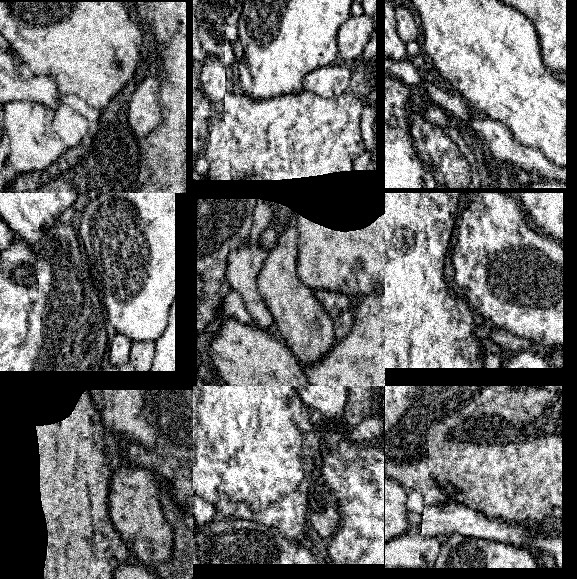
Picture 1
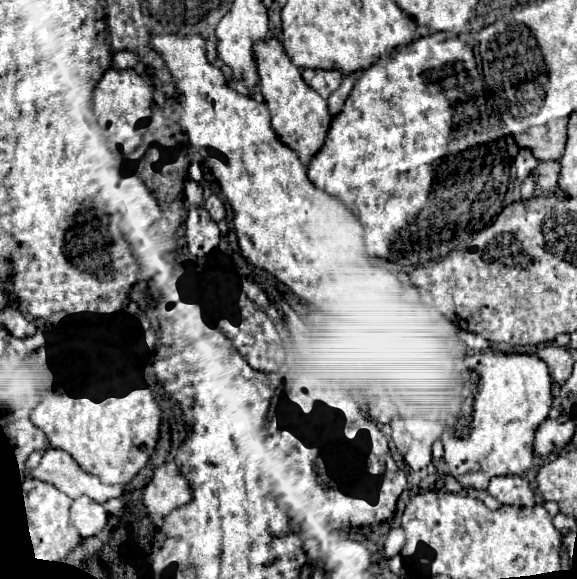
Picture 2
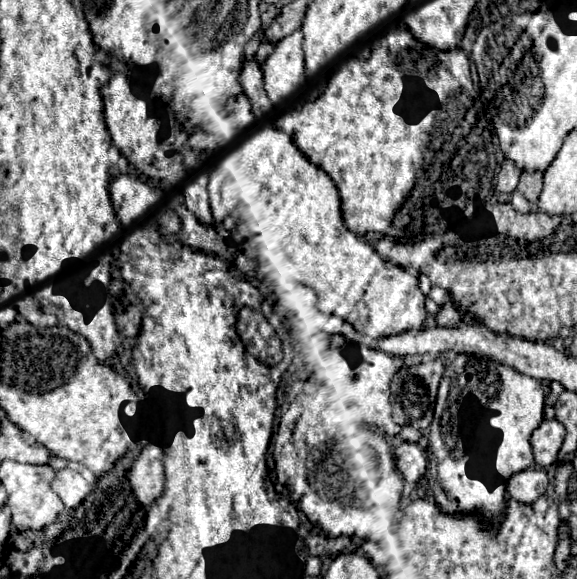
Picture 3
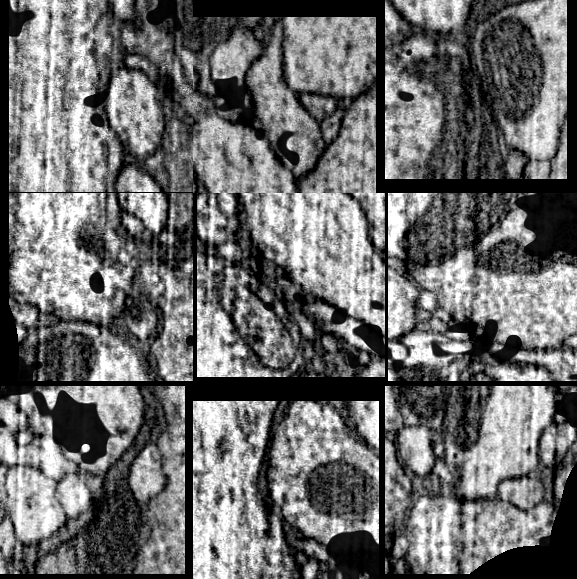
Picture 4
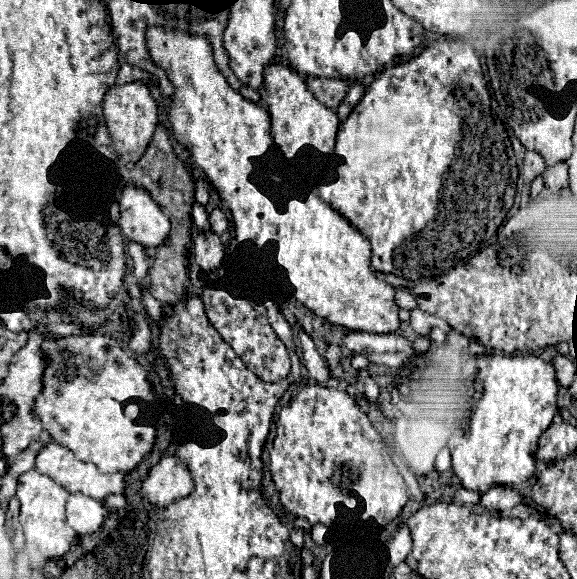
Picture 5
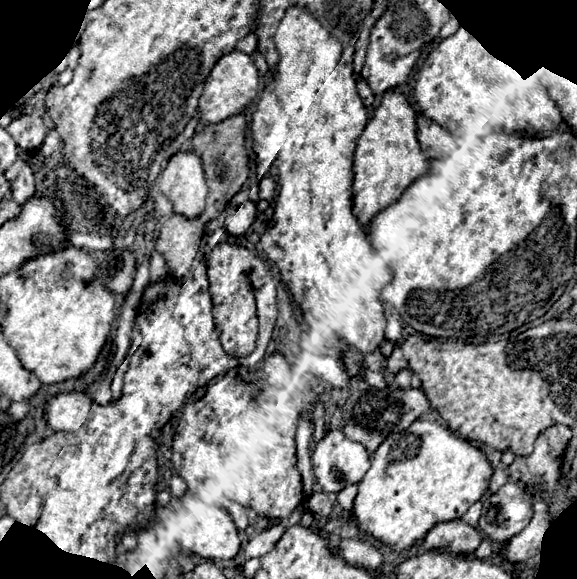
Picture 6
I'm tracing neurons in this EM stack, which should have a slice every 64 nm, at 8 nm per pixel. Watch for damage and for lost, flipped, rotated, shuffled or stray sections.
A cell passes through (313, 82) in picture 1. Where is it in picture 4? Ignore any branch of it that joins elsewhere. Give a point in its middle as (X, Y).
(526, 493)

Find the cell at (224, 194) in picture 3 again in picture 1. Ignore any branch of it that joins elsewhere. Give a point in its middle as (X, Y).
(408, 30)

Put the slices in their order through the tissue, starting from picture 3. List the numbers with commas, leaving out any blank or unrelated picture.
3, 1, 4, 2, 5, 6

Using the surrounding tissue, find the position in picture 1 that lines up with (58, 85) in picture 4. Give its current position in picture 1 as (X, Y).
(64, 492)

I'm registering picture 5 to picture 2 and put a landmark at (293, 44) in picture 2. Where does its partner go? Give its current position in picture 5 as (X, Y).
(298, 53)

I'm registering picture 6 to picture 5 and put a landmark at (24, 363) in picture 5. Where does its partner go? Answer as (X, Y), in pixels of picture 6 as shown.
(9, 233)

